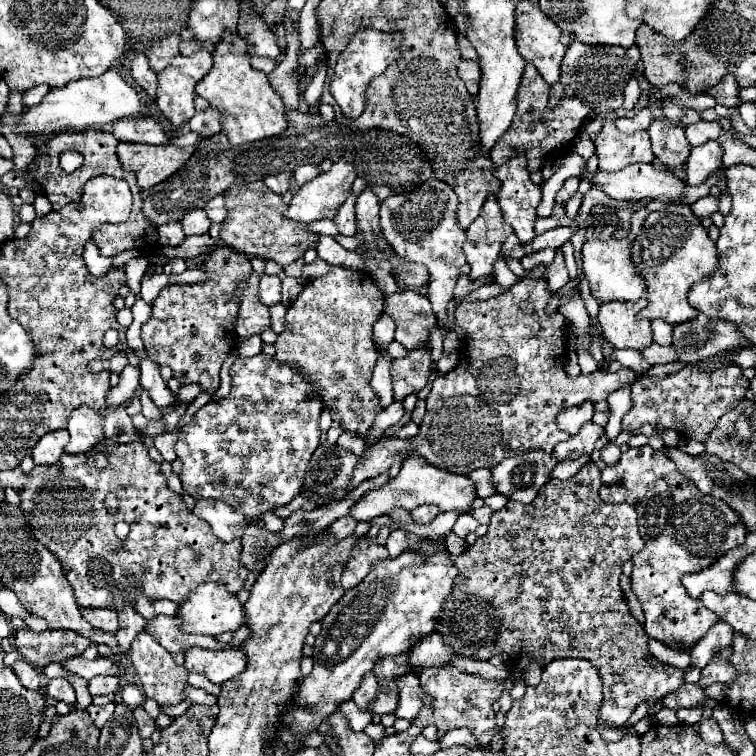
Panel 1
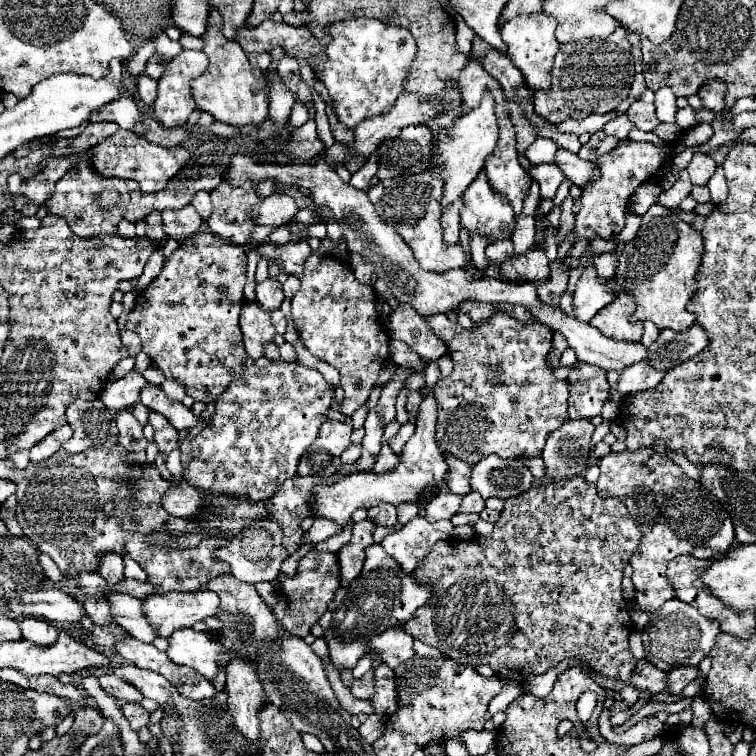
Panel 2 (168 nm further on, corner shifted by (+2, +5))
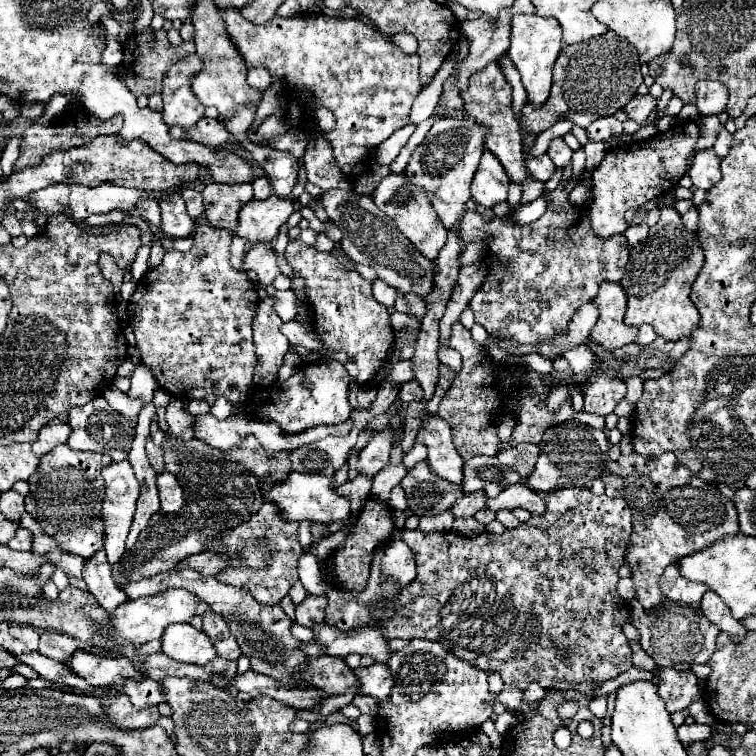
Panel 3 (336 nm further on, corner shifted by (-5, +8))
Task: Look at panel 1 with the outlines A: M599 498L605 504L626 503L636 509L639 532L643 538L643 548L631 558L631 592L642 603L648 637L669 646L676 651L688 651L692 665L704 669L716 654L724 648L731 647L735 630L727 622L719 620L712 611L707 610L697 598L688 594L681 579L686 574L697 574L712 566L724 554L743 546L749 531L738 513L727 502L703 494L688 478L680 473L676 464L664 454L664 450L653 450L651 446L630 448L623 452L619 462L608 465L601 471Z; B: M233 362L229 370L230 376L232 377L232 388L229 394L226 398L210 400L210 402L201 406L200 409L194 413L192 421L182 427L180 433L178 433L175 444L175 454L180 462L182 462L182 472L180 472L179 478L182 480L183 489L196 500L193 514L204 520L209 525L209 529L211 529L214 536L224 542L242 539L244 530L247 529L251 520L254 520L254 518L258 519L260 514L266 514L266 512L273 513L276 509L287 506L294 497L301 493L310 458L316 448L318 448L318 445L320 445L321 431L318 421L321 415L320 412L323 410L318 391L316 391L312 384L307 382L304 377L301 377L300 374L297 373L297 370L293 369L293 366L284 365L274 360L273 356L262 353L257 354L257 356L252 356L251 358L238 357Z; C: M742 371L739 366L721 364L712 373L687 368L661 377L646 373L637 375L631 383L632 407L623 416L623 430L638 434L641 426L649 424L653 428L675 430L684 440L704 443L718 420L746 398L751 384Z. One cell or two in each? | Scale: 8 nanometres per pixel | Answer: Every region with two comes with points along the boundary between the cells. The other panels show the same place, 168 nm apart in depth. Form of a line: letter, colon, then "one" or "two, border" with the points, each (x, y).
A: two, border (719, 620), (703, 636), (688, 651)
B: two, border (196, 501), (202, 498), (225, 501), (238, 510), (249, 522)
C: one

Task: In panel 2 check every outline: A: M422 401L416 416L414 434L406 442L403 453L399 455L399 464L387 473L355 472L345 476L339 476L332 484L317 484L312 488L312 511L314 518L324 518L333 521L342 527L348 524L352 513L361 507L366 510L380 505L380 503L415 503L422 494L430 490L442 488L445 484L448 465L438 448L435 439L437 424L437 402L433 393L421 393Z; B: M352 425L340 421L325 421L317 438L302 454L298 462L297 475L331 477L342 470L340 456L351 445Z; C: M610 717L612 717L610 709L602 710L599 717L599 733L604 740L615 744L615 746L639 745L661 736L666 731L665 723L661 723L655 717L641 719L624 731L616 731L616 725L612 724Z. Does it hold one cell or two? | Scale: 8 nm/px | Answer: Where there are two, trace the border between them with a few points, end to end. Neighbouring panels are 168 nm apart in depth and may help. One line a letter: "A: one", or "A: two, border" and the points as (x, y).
A: one
B: one
C: one

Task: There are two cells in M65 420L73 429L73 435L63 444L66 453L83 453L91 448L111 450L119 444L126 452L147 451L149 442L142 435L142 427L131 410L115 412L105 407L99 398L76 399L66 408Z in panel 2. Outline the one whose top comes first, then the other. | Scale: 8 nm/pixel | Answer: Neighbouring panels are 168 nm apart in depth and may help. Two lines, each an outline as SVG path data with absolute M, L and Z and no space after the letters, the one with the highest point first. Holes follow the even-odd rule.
M91 398L89 400L76 399L66 408L65 420L73 429L73 435L63 444L66 453L83 453L91 448L104 448L111 450L119 444L119 431L116 426L115 416L117 412L105 407L99 398Z
M131 410L117 412L115 416L116 426L119 431L119 446L126 452L147 451L149 442L142 435L142 427Z

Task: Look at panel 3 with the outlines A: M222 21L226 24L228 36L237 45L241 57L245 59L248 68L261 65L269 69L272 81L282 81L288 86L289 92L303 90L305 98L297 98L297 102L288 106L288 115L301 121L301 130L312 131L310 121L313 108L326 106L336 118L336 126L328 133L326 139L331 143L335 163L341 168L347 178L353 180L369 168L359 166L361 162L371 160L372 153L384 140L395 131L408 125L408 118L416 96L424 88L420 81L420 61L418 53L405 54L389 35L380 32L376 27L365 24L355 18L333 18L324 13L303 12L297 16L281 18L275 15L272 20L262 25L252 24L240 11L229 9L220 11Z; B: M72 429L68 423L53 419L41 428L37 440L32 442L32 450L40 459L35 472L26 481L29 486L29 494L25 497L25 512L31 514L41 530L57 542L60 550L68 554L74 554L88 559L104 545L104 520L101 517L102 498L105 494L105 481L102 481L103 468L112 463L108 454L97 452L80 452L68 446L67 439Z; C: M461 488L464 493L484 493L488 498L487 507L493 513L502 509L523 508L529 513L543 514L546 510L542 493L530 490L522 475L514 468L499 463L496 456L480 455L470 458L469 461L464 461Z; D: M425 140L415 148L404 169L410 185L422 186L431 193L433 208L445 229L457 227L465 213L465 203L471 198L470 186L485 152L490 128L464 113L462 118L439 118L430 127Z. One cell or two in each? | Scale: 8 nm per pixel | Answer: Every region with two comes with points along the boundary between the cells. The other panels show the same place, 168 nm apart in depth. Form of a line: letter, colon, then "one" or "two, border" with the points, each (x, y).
A: one
B: two, border (65, 443), (58, 443), (40, 459)
C: two, border (524, 482), (514, 483), (488, 499)
D: one

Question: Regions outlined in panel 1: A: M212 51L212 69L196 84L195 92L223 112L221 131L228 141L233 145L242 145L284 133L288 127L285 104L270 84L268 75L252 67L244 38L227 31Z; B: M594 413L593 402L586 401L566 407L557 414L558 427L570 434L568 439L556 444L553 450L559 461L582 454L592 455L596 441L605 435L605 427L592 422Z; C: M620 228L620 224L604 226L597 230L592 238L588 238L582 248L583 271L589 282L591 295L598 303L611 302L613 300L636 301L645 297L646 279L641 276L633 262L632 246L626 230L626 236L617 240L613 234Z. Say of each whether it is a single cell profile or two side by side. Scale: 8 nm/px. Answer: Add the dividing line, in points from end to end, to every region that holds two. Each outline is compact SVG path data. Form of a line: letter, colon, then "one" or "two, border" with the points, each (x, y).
A: one
B: two, border (591, 421), (588, 421), (570, 435)
C: one

